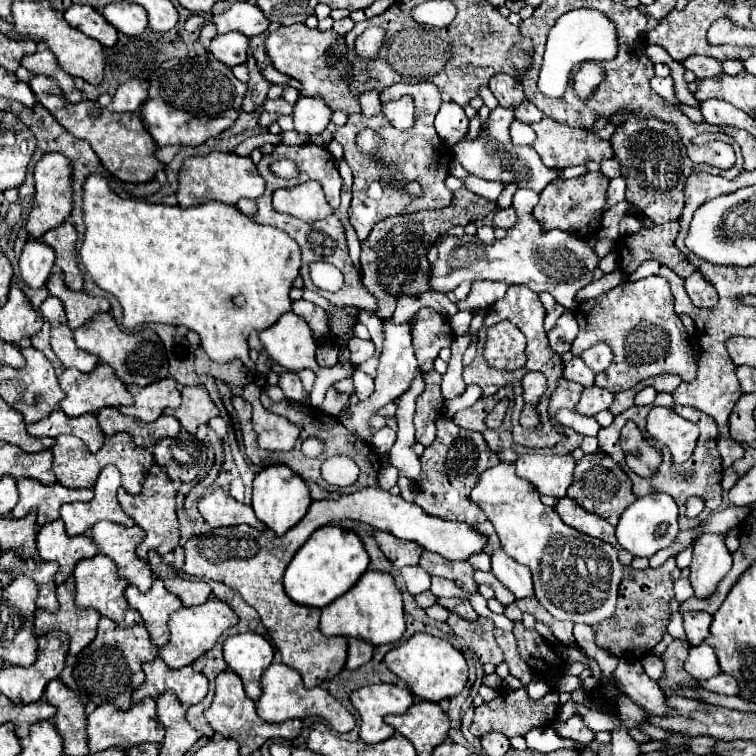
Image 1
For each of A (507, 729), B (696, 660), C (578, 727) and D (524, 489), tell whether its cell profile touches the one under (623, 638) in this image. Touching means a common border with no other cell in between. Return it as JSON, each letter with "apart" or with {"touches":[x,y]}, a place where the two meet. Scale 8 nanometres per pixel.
{"A":"apart","B":"apart","C":"apart","D":{"touches":[616,599]}}

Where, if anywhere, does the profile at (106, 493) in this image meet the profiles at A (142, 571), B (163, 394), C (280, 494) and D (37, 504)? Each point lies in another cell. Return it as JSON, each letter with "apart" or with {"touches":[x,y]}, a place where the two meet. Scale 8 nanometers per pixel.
{"A":{"touches":[110,522]},"B":"apart","C":"apart","D":{"touches":[76,501]}}

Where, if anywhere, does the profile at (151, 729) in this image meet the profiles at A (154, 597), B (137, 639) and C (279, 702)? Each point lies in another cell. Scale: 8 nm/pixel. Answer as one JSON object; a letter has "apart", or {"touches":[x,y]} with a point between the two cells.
{"A":"apart","B":{"touches":[115,706]},"C":"apart"}

